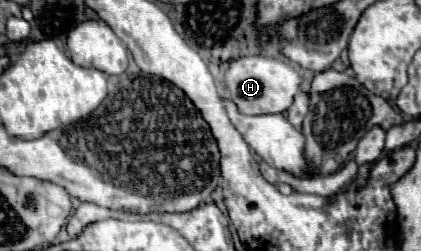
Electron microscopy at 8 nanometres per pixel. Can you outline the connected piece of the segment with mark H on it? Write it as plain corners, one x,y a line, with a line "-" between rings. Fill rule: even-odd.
247,56
231,62
225,74
225,86
229,90
229,98
243,114
285,114
299,92
301,76
291,64
279,58

